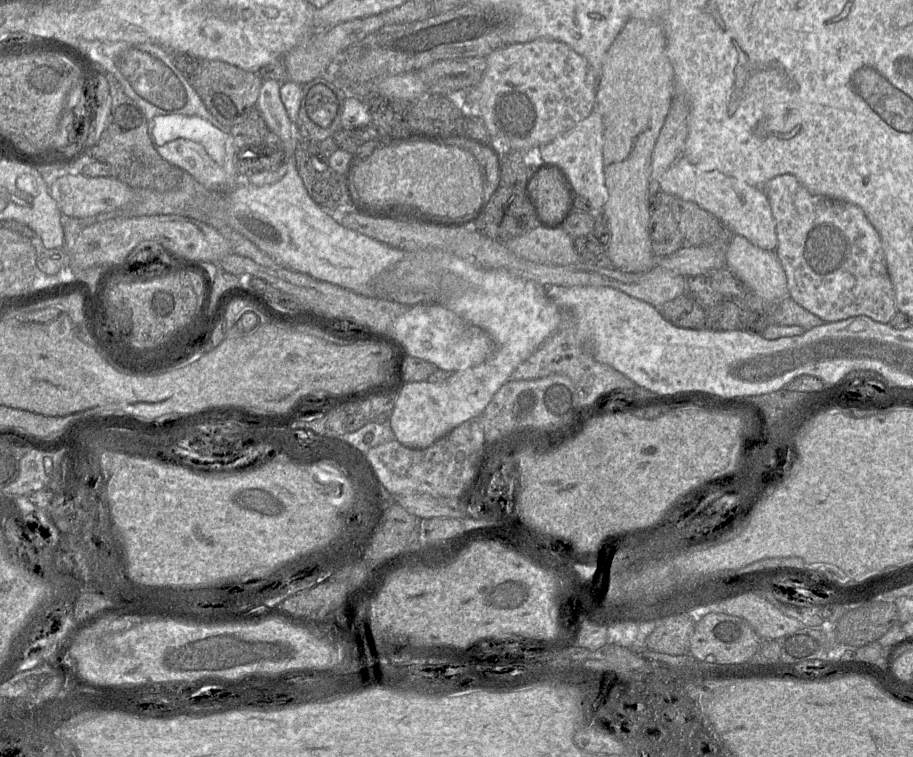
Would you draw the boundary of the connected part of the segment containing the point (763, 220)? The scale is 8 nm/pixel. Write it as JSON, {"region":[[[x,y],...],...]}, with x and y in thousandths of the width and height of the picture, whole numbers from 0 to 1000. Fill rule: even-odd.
{"region":[[[746,205],[724,234],[722,251],[733,259],[762,268],[781,283],[801,310],[814,312],[827,325],[840,332],[849,332],[852,325],[844,272],[834,248],[777,223],[772,217],[759,217]]]}

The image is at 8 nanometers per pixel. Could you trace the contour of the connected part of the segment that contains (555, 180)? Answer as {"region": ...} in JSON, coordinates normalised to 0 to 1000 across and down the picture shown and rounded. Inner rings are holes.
{"region":[[[608,222],[594,223],[579,243],[594,291],[607,295],[619,285],[623,254],[618,236]]]}

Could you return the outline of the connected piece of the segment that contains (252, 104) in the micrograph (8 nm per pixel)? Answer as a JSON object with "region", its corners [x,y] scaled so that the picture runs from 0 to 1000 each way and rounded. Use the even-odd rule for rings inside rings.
{"region":[[[219,79],[212,99],[208,102],[208,111],[230,151],[248,169],[264,162],[280,141],[287,110],[281,96],[268,94],[240,79]]]}

